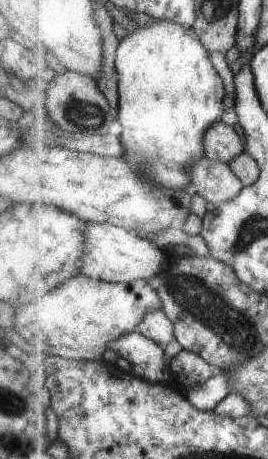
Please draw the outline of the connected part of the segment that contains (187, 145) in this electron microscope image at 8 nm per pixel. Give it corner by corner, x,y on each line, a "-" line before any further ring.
156,20
146,28
139,28
120,42
115,61
119,76
118,121
122,131
124,159
142,174
153,178
163,188
190,189
193,183
191,166
205,155
207,132
222,117
224,109
224,81
210,63
207,47
192,36
192,28
168,20

